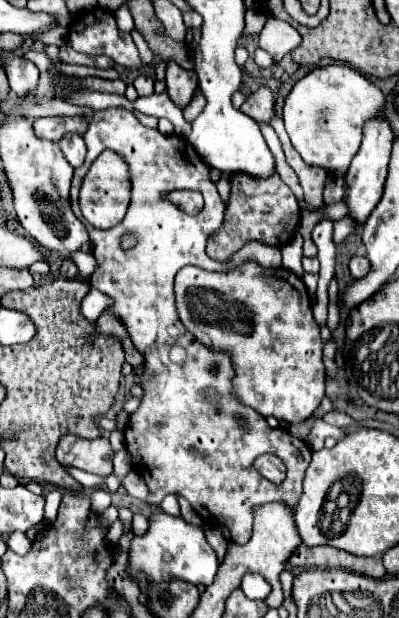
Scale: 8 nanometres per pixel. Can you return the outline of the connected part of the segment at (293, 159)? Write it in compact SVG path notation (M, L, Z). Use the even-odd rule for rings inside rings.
M275 116L271 120L271 126L275 128L275 132L279 134L279 140L283 144L283 152L287 158L287 164L295 170L301 186L303 186L303 200L313 206L319 208L323 204L323 184L327 180L327 172L323 168L315 168L303 162L303 158L297 154L297 150L291 146L291 140L283 128L283 120L279 116Z

